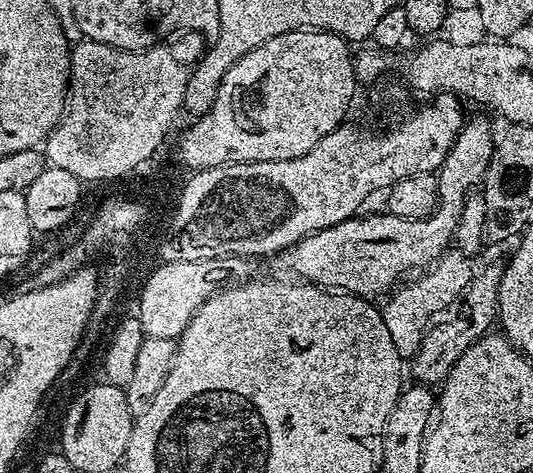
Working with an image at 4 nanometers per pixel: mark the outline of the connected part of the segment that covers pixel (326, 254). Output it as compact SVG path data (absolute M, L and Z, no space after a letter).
M482 116L472 121L469 119L437 173L438 206L431 218L423 222L411 222L382 214L345 220L334 228L313 232L295 244L289 253L291 270L299 272L302 275L299 277L331 294L374 298L370 296L393 293L399 287L398 279L401 276L437 265L441 261L438 259L441 258L442 251L444 256L451 247L466 200L477 189L474 187L486 180L490 163L495 157L495 149L496 135L490 129L489 122Z

